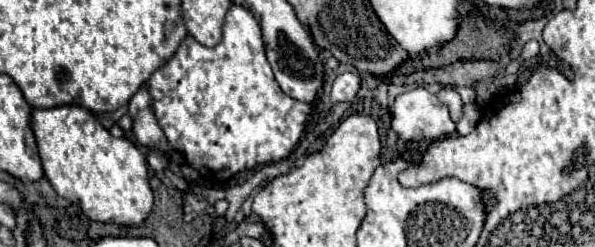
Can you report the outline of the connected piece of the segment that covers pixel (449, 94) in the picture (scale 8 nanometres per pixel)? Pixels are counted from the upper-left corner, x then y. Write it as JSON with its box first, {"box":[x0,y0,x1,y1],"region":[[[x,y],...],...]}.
{"box":[436,89,462,121],"region":[[[440,89],[440,91],[436,93],[436,97],[438,97],[442,103],[446,103],[446,107],[450,109],[450,117],[452,117],[454,121],[458,121],[458,119],[460,119],[460,113],[462,113],[462,99],[460,99],[460,95],[458,95],[454,89]]]}

